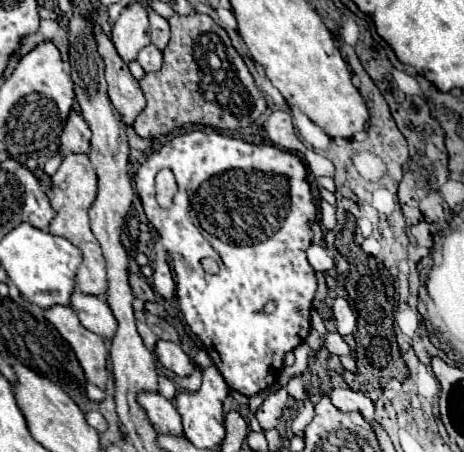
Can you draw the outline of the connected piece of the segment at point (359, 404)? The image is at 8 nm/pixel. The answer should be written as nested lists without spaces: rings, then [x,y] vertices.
[[[336,387],[336,389],[330,389],[326,393],[330,397],[330,401],[340,409],[340,411],[360,411],[364,417],[370,417],[374,415],[374,403],[370,401],[370,397],[362,395],[362,393],[356,393],[352,389],[342,389],[342,387]]]

